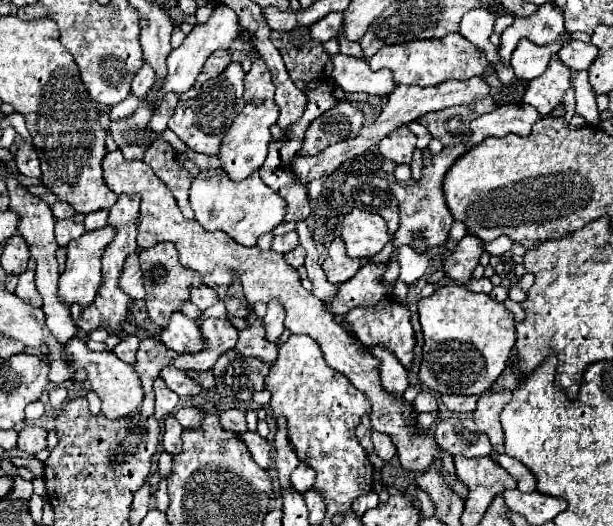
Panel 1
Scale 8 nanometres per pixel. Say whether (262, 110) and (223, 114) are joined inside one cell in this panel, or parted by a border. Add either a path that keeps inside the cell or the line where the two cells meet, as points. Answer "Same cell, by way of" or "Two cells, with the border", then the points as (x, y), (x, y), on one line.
Two cells, with the border (218, 156), (220, 147), (228, 132), (228, 127), (242, 112), (245, 102)

